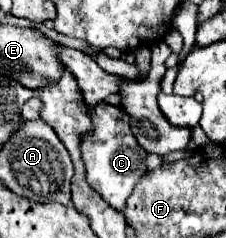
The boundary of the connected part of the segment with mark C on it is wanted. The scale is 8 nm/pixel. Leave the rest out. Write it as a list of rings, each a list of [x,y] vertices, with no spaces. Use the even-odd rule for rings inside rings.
[[[100,103],[96,109],[88,109],[94,125],[94,133],[82,141],[82,159],[86,163],[86,179],[90,187],[114,209],[124,211],[130,191],[146,173],[146,151],[138,145],[130,131],[130,117],[114,105]]]

